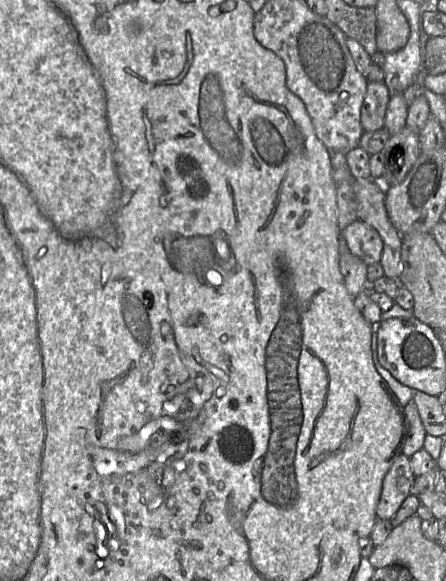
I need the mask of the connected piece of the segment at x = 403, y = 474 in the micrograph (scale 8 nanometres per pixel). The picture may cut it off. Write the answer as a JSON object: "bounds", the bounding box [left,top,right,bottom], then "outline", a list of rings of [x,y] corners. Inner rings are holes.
{"bounds":[376,453,415,520],"outline":[[[400,453],[386,473],[376,508],[377,519],[391,520],[407,496],[411,494],[415,476],[410,458]]]}

